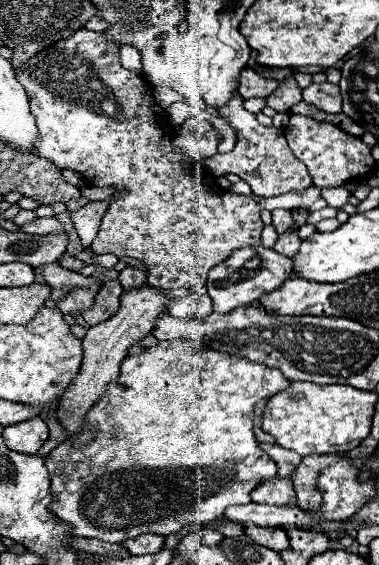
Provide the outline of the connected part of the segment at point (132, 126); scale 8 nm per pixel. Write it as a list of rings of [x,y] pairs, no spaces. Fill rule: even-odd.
[[[80,28],[74,36],[70,36],[68,40],[60,40],[58,44],[54,44],[52,48],[40,52],[38,56],[34,56],[20,72],[18,72],[18,82],[26,88],[26,94],[30,98],[30,110],[36,118],[36,126],[38,126],[38,136],[36,136],[36,152],[38,156],[44,156],[48,160],[52,160],[60,170],[68,168],[68,170],[74,170],[74,172],[80,172],[88,184],[92,186],[100,186],[100,188],[116,188],[116,190],[122,190],[124,192],[115,200],[113,200],[100,224],[100,230],[92,242],[92,252],[94,254],[114,254],[114,256],[130,256],[130,258],[136,258],[140,262],[146,264],[148,268],[148,274],[150,274],[150,284],[156,286],[156,288],[166,288],[166,290],[174,290],[174,288],[194,288],[194,286],[200,286],[200,284],[206,284],[206,278],[208,278],[208,272],[210,268],[222,264],[224,260],[230,258],[230,254],[238,248],[246,248],[246,246],[258,246],[260,240],[246,240],[246,232],[248,234],[260,234],[262,232],[262,220],[260,220],[260,212],[262,210],[274,210],[276,204],[274,204],[274,198],[252,198],[252,196],[242,196],[242,194],[235,194],[233,192],[220,192],[218,186],[216,186],[216,192],[212,192],[210,186],[204,184],[202,176],[196,176],[196,172],[192,170],[192,162],[190,158],[182,152],[182,150],[174,150],[172,146],[172,138],[174,138],[174,128],[170,124],[170,118],[168,114],[156,106],[154,102],[154,94],[152,90],[148,88],[148,84],[144,82],[144,78],[138,74],[138,72],[132,72],[132,70],[126,70],[122,64],[120,64],[120,56],[118,56],[118,44],[114,40],[108,40],[106,32],[92,32],[92,30],[86,30],[86,28]]]

